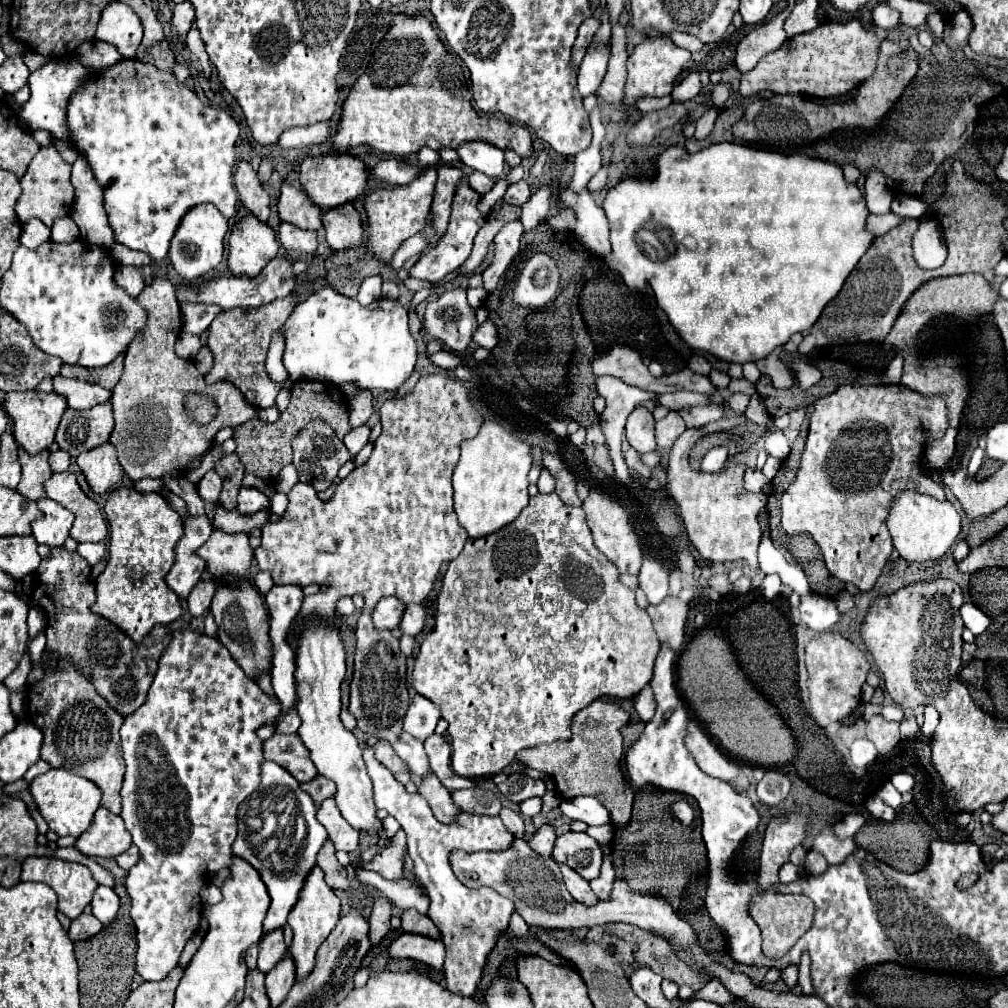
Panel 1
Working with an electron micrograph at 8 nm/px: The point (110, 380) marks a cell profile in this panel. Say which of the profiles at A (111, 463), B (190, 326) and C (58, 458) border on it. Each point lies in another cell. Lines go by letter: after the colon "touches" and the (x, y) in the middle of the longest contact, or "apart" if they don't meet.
A: apart
B: apart
C: apart

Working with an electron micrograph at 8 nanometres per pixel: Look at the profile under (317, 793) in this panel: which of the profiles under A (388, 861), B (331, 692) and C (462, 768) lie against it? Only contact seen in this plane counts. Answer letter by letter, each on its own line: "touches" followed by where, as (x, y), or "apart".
A: apart
B: touches (332, 780)
C: apart

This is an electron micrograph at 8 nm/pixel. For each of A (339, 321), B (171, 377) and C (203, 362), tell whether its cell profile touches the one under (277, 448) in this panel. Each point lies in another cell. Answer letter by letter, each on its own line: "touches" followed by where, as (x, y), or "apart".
A: touches (317, 381)
B: touches (245, 422)
C: apart

